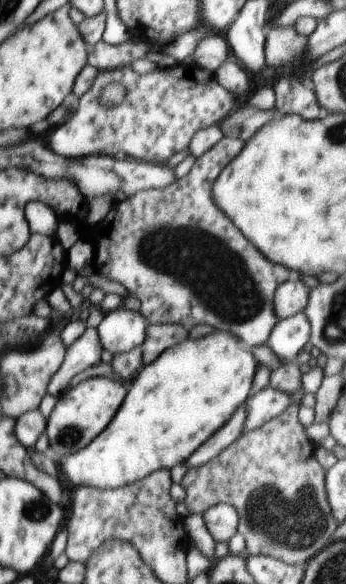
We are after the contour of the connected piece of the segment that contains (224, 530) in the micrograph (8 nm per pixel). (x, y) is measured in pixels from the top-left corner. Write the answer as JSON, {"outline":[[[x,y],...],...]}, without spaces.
{"outline":[[[227,503],[208,505],[201,518],[216,543],[227,542],[236,532],[236,522],[239,522],[239,514]]]}

